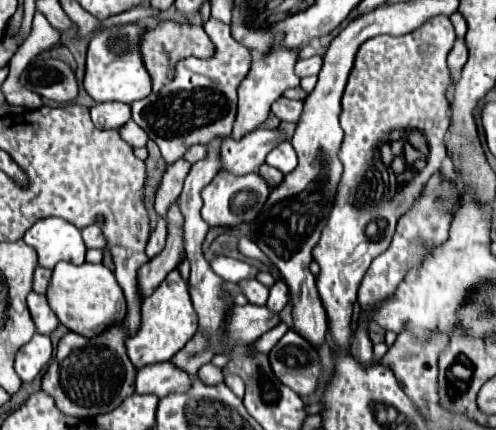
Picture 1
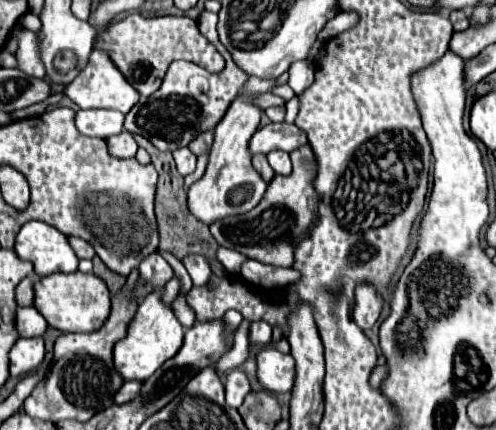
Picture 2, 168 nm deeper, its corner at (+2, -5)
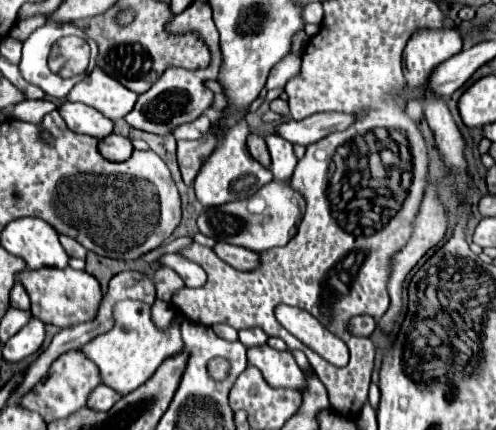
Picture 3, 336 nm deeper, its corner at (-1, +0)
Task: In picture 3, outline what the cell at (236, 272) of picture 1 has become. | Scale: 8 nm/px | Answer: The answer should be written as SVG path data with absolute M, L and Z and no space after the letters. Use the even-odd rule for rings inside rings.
M166 253L166 255L162 255L160 263L172 267L184 279L186 287L202 287L202 281L206 279L202 267L198 263L186 259L180 253Z

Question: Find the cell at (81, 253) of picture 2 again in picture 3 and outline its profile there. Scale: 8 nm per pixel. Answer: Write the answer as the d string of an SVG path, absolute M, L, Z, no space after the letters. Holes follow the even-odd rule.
M60 235L60 243L62 243L62 247L66 249L66 253L68 253L70 257L86 259L86 253L88 253L88 249L86 249L86 247L82 247L82 245L78 245L78 241L74 241L74 239L66 237L66 235Z

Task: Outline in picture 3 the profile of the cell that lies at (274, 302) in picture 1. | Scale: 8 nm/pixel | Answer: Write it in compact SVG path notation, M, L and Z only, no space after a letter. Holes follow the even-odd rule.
M248 327L248 329L242 329L240 331L240 341L244 347L258 347L258 345L264 345L268 341L268 335L264 329L258 329L258 327Z

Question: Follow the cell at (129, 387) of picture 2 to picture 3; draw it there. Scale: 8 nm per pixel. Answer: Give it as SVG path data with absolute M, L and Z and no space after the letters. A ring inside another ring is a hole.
M98 385L98 387L92 391L90 399L88 399L88 407L90 407L90 409L98 409L98 411L106 411L106 409L110 409L120 397L122 397L122 395L114 393L114 389L110 389L108 385Z

